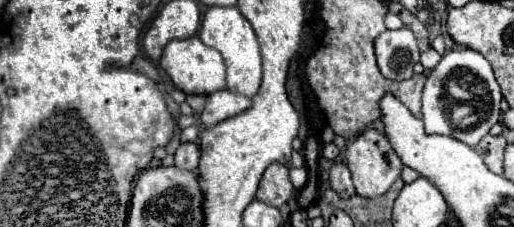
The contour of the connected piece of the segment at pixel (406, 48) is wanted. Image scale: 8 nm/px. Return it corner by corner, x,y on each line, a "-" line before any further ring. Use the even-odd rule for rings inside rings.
407,27
383,31
375,39
375,57
387,79
409,79
413,75
413,65
419,61
419,47
413,31

